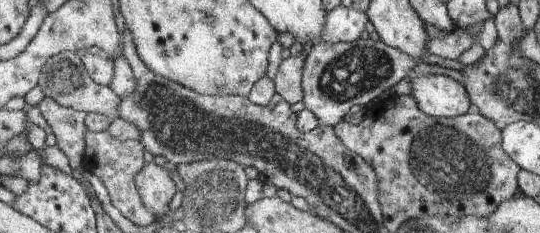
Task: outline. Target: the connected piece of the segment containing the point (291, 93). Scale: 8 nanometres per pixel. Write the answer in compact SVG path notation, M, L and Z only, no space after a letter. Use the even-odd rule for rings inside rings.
M307 41L303 44L303 51L300 55L283 59L273 79L275 81L275 91L289 104L303 101L301 86L303 65L313 45L312 41Z

